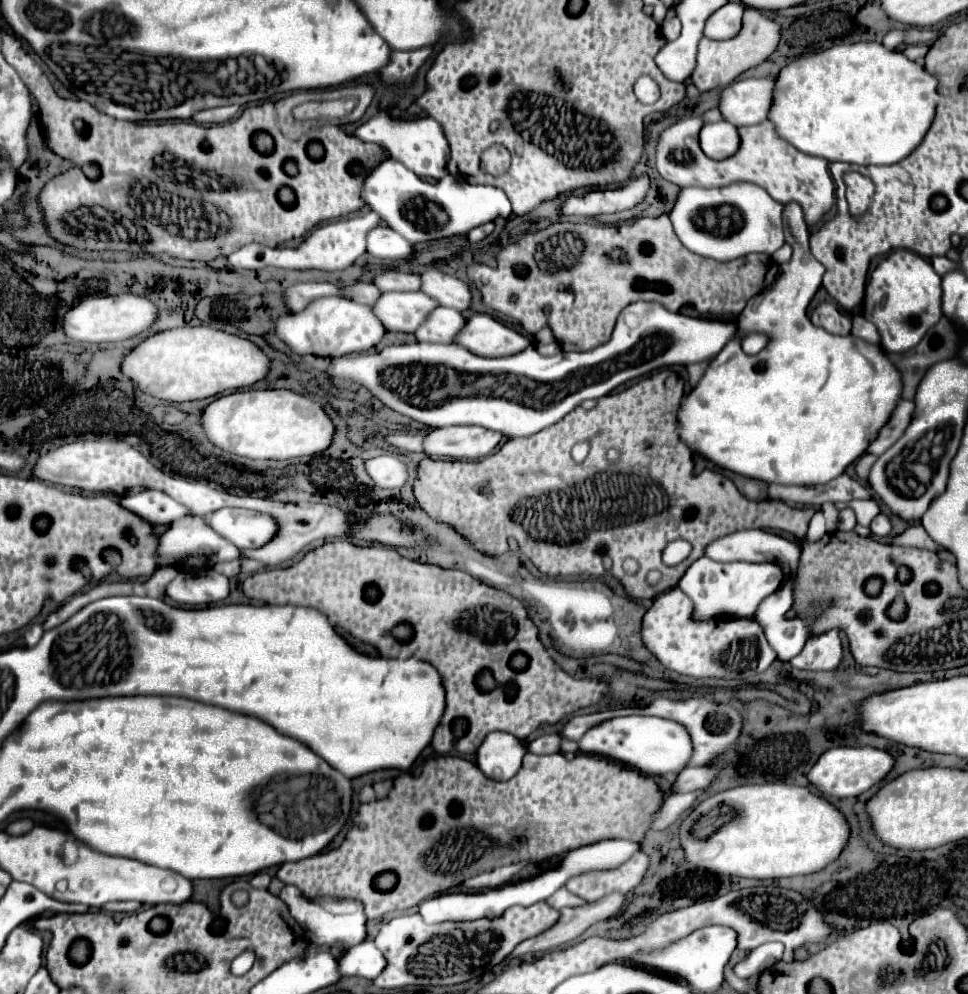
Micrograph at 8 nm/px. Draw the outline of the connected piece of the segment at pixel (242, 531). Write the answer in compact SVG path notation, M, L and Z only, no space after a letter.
M222 508L204 516L204 520L238 548L260 548L278 532L276 518L246 508Z

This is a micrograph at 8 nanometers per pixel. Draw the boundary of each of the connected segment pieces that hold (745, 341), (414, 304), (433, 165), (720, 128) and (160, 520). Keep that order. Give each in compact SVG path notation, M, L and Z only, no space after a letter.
M751 333L742 338L742 349L748 356L752 356L752 354L758 354L764 349L767 343L768 337L766 335Z
M388 292L374 304L374 314L390 332L416 332L426 316L438 308L424 292Z
M380 110L364 126L360 126L354 132L354 136L358 136L364 142L374 142L374 144L384 146L392 158L402 162L408 170L412 170L420 178L440 180L448 174L446 164L450 158L450 146L446 144L446 134L444 134L442 126L430 116L414 118L414 120L396 120L386 110Z
M726 120L716 122L716 124L706 124L700 130L700 148L712 160L724 160L736 154L740 148L738 126L728 124Z
M142 490L120 500L124 508L138 514L150 524L172 524L188 514L188 510L160 490Z

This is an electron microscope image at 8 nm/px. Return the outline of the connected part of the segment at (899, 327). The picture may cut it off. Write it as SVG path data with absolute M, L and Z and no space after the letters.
M894 250L870 274L862 302L862 316L878 328L880 346L886 352L906 352L914 348L928 328L942 318L940 302L940 276L934 272L930 260L916 256L916 252L910 250Z

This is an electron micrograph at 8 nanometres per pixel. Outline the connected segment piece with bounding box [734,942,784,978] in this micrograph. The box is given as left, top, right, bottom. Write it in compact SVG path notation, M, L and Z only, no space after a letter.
M780 942L762 944L762 946L754 948L742 962L738 962L734 966L734 972L740 978L748 978L748 976L752 976L756 972L772 968L782 958L782 952L784 952L784 946Z

